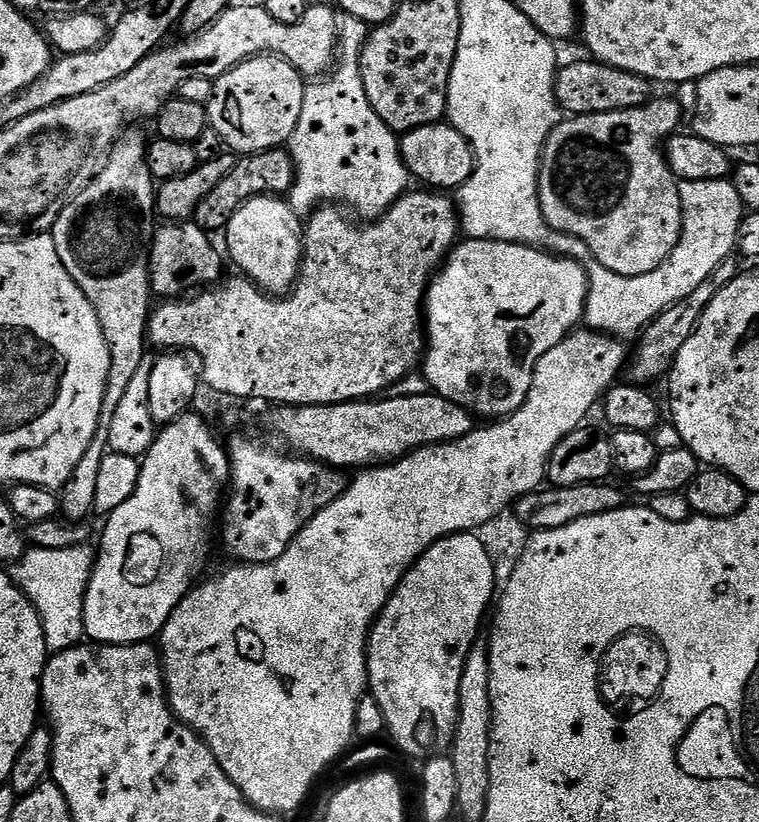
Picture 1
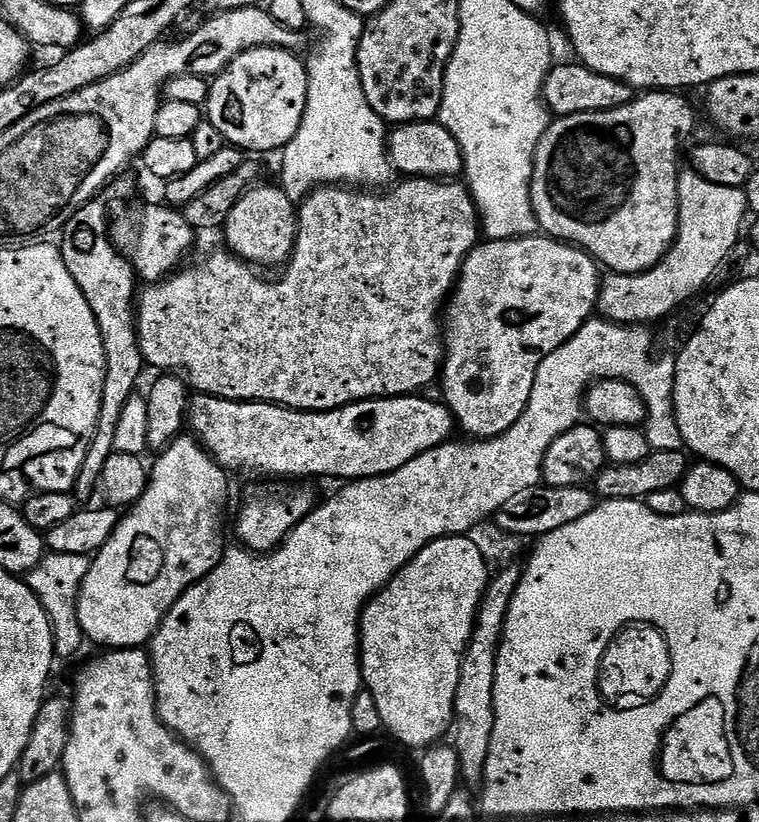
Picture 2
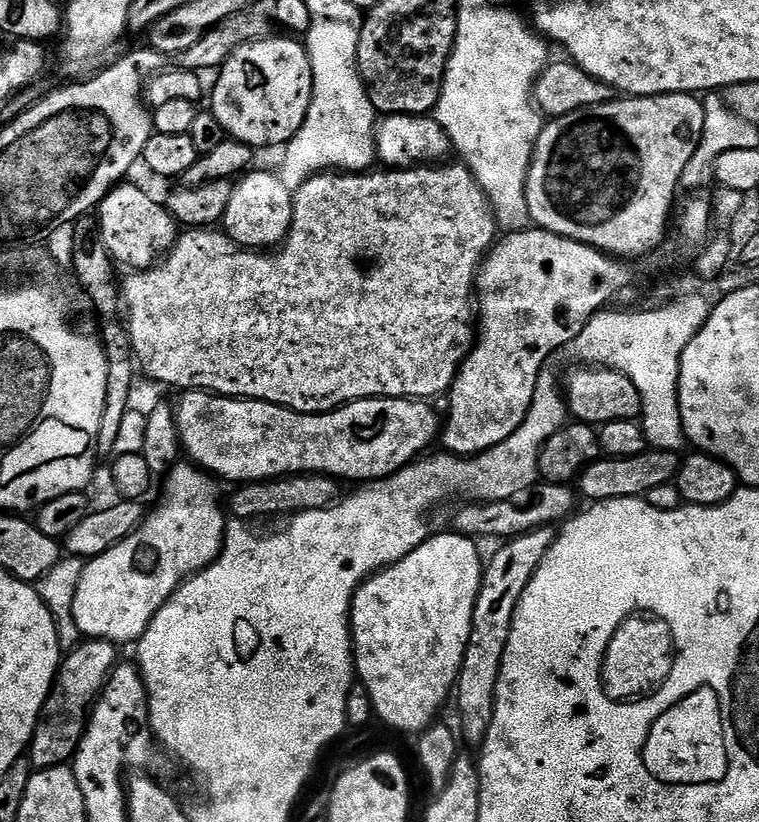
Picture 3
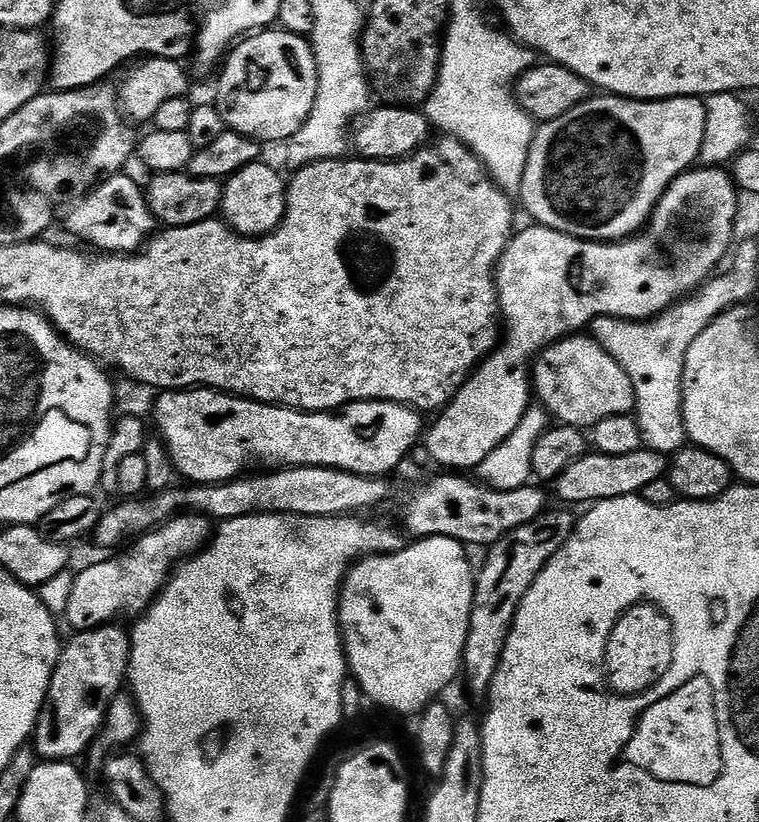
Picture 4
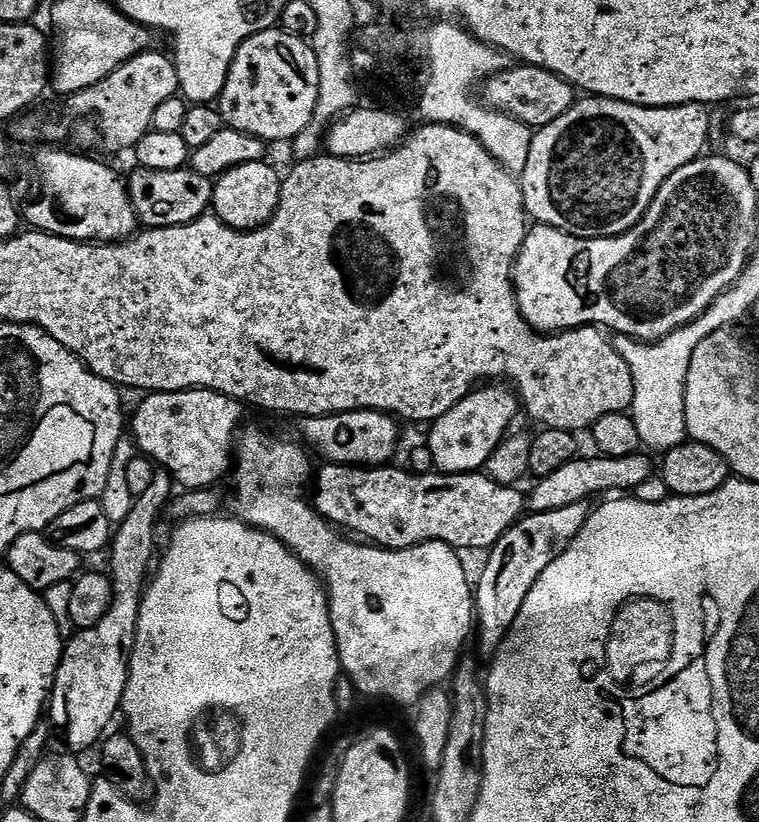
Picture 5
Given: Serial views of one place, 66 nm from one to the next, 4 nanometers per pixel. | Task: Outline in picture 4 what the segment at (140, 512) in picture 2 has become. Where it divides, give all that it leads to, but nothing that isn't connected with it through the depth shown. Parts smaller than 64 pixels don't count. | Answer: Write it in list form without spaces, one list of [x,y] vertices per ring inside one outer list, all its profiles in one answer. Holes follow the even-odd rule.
[[[181,514],[168,524],[162,524],[147,537],[148,540],[148,576],[144,573],[144,564],[136,556],[124,556],[121,560],[104,560],[101,564],[92,564],[74,576],[74,590],[70,590],[70,603],[64,608],[64,616],[72,630],[85,632],[91,628],[100,628],[103,624],[113,623],[125,612],[128,616],[139,617],[149,607],[150,601],[159,596],[173,575],[174,569],[185,558],[191,558],[209,543],[214,532],[214,524],[209,517],[199,514]]]

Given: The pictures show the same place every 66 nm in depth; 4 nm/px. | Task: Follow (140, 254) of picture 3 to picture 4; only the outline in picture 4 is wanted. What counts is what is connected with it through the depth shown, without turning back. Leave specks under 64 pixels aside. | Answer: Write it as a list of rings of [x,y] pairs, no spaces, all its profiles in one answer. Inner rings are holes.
[[[124,175],[105,176],[88,195],[75,201],[73,212],[68,216],[69,230],[78,239],[89,240],[104,254],[135,254],[158,228],[142,184]]]

